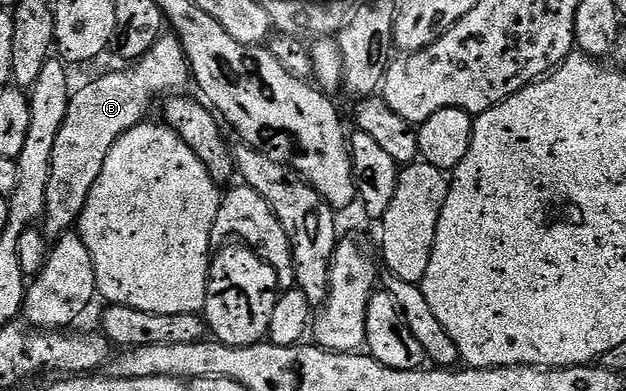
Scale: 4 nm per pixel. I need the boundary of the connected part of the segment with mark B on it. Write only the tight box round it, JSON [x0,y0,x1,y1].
[44,33,191,240]

